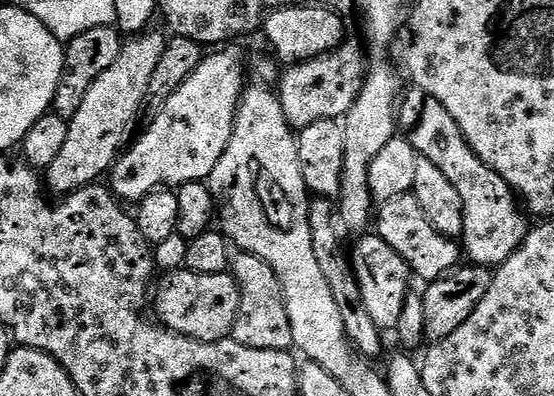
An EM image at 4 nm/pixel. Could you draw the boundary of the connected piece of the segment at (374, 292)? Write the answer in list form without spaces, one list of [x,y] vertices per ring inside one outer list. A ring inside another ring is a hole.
[[[367,232],[356,238],[359,239],[356,240],[355,247],[352,250],[350,247],[349,250],[349,263],[361,290],[361,300],[365,300],[365,308],[369,308],[369,316],[373,316],[373,324],[377,324],[379,330],[394,331],[395,325],[401,320],[401,308],[405,308],[407,295],[413,290],[412,272],[405,264],[405,260],[401,260],[401,256],[397,256],[397,252],[393,252],[393,248],[389,248],[389,244],[385,244],[385,240],[381,240],[378,233]]]

